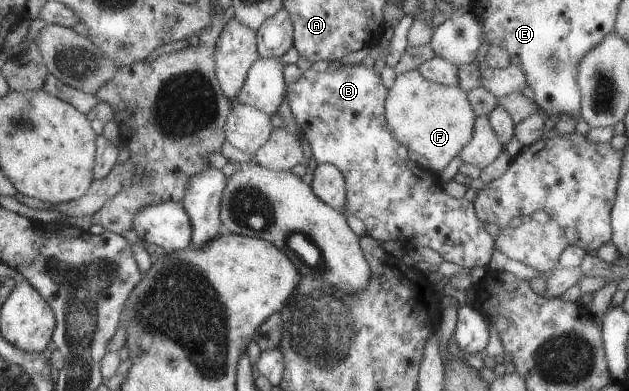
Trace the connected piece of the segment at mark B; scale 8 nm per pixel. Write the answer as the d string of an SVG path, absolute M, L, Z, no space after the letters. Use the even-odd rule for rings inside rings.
M343 64L337 71L325 70L324 72L316 72L310 68L303 72L299 81L286 84L286 89L286 96L287 99L289 99L289 105L296 119L296 123L301 127L307 141L309 141L309 145L311 145L312 157L317 161L317 164L331 163L335 165L337 169L341 170L347 185L345 212L347 214L351 213L352 215L355 215L355 217L359 217L365 224L366 233L369 233L373 239L377 239L377 241L381 241L381 243L391 241L391 239L402 242L402 245L407 251L410 248L431 247L431 249L435 249L437 253L440 253L445 260L454 263L459 267L488 267L489 261L491 261L491 255L493 255L493 252L497 249L493 237L486 231L484 223L477 217L473 202L467 200L465 197L453 198L443 190L439 181L435 181L435 175L433 175L433 173L429 173L429 171L419 173L419 171L417 171L419 167L410 159L409 149L407 149L405 145L401 145L401 143L395 139L395 135L391 133L391 129L389 129L389 125L387 125L387 119L385 117L385 100L387 99L387 95L389 95L389 91L383 84L381 77L377 75L377 70L375 70L375 68L367 68L362 64L354 66L351 64Z

